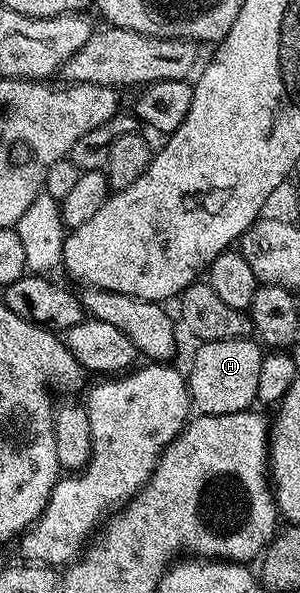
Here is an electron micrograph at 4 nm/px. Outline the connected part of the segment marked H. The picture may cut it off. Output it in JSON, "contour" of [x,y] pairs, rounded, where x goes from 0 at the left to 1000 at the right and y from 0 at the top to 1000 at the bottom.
{"contour":[[[837,570],[677,577],[660,585],[637,607],[637,629],[627,626],[617,634],[647,693],[680,702],[827,693],[857,676],[857,642],[870,632],[880,589]]]}

